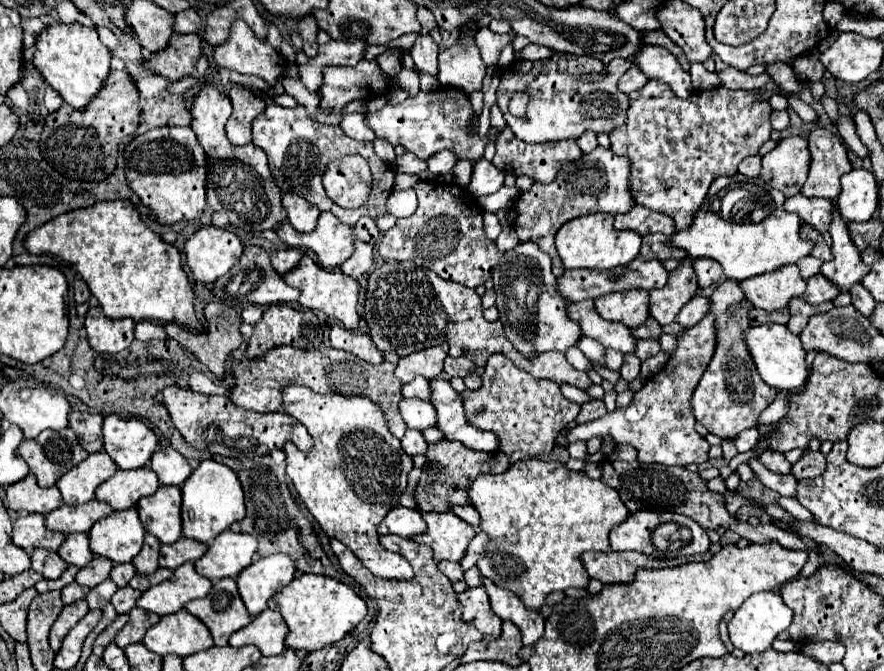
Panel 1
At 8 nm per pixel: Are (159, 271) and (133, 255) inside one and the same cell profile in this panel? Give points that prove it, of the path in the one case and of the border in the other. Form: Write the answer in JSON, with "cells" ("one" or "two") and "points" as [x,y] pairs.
{"cells":"one","points":[[147,261]]}

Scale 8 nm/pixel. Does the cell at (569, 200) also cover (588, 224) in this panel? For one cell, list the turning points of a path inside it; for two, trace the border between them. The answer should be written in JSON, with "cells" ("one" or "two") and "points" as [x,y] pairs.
{"cells":"two","points":[[565,269],[555,247],[557,231],[567,221],[572,221],[583,215],[610,213],[614,216]]}

